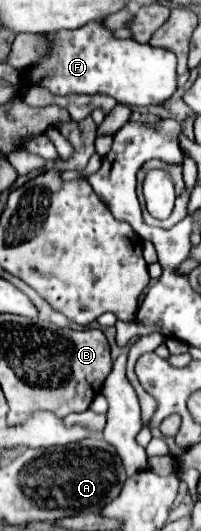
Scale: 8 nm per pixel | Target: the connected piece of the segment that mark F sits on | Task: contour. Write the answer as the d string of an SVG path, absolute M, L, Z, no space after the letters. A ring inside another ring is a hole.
M103 21L53 33L53 37L51 53L29 69L29 79L55 95L107 93L123 105L149 107L169 101L177 91L177 57L173 51L155 49L131 39L115 39L111 31L103 29Z

